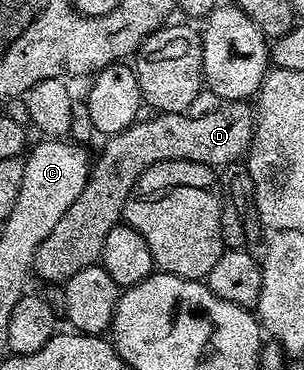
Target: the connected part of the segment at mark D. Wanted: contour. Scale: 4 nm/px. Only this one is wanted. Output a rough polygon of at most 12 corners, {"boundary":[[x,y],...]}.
{"boundary":[[256,111],[158,113],[103,142],[32,271],[64,285],[101,260],[128,193],[161,159],[221,169]]}

